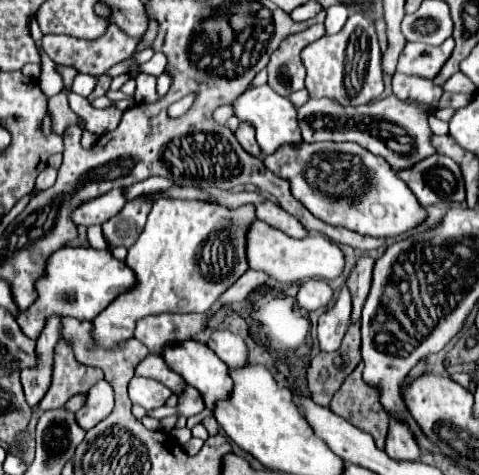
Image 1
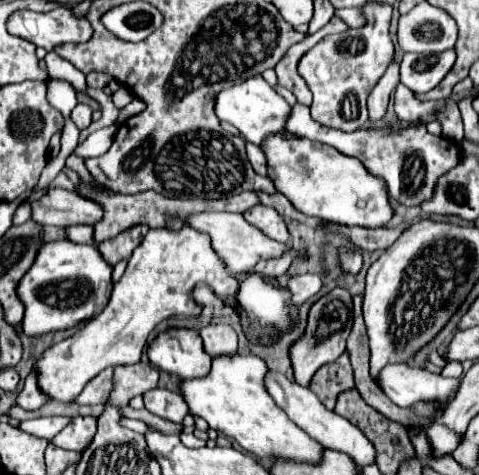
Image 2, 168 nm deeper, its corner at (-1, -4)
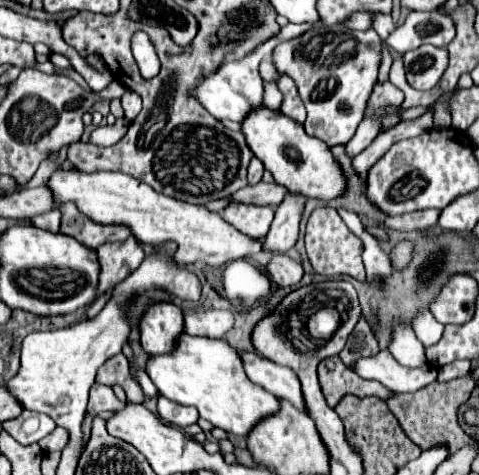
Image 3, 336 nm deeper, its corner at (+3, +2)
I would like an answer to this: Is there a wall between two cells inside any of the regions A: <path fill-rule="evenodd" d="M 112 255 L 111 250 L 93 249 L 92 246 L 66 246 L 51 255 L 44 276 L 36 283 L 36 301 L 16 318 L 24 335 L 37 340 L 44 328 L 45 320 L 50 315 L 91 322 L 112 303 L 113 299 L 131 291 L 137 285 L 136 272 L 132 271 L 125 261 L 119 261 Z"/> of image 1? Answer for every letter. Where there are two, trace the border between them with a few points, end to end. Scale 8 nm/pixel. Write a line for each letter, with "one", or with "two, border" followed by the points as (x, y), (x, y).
A: one

